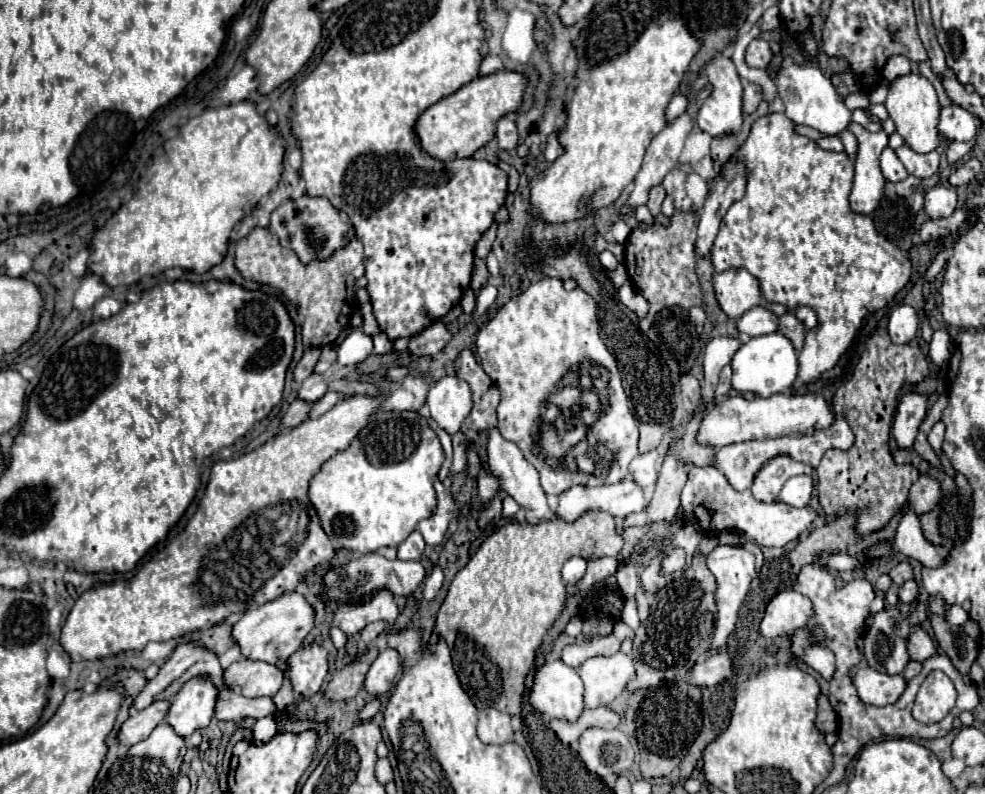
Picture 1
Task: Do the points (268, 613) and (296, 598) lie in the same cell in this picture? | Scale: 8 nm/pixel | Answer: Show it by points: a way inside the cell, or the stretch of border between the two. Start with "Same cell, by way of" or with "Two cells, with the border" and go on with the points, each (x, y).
Same cell, by way of (282, 608)

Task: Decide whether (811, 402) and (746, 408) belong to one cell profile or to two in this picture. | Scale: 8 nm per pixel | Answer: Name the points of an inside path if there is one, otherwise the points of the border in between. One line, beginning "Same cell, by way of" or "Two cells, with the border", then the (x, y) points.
Same cell, by way of (812, 415)

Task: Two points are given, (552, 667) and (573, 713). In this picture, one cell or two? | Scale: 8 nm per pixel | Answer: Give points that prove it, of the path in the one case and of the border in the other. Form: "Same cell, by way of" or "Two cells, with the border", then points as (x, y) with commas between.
Same cell, by way of (564, 690)

